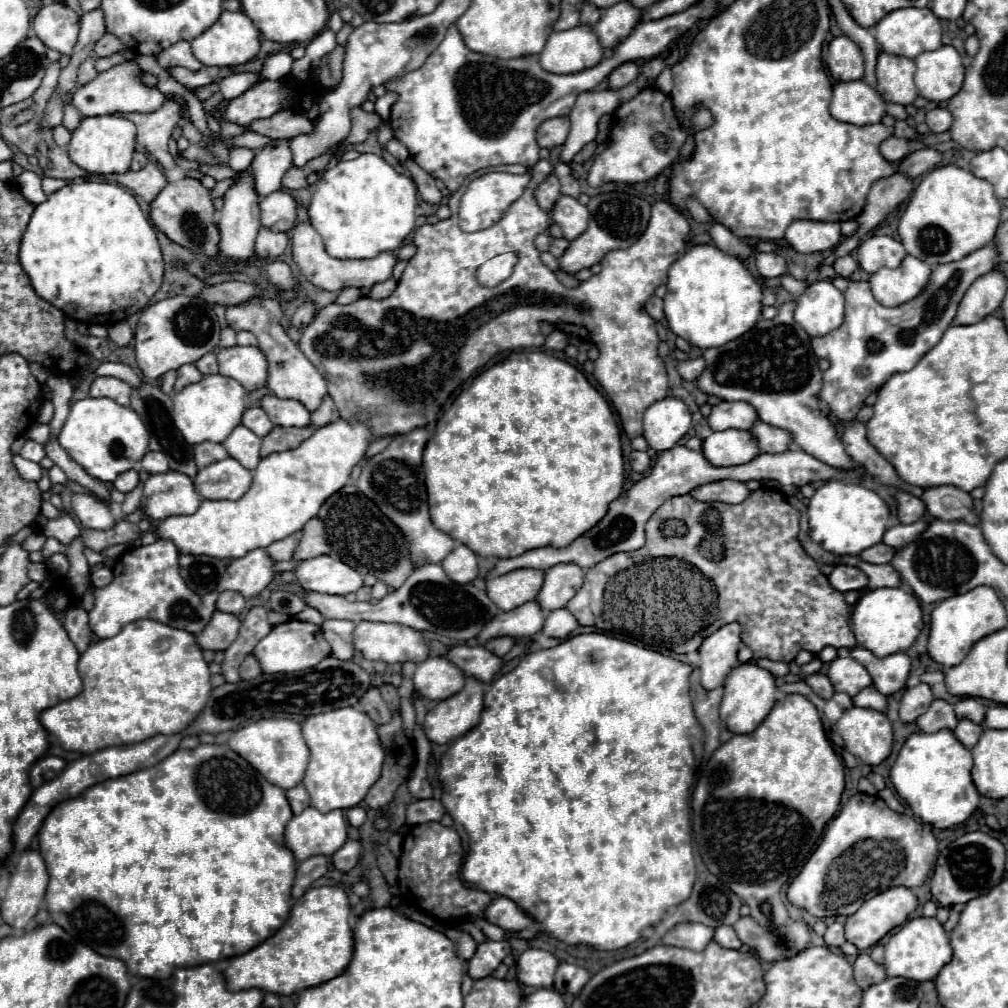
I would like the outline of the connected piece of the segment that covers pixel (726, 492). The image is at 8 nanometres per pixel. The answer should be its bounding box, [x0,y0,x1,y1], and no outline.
[689,480,749,504]

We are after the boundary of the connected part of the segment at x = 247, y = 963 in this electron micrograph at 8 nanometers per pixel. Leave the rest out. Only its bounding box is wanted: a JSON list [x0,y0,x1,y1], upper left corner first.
[221,886,353,996]

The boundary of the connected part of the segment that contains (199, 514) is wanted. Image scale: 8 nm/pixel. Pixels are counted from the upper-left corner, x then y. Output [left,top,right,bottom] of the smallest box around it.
[155,420,369,560]

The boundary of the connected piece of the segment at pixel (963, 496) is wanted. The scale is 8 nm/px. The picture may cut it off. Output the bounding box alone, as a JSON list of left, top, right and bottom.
[923,486,979,526]

